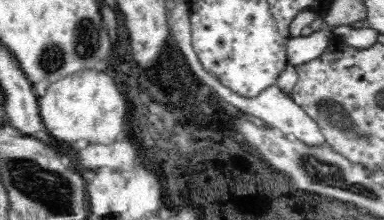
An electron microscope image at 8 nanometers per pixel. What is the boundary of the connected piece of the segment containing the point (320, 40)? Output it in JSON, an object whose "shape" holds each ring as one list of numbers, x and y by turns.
{"shape":[[327,28,308,36,301,35,288,39,284,48,287,51,288,64,296,67,319,58,329,46,332,36,332,32]]}

